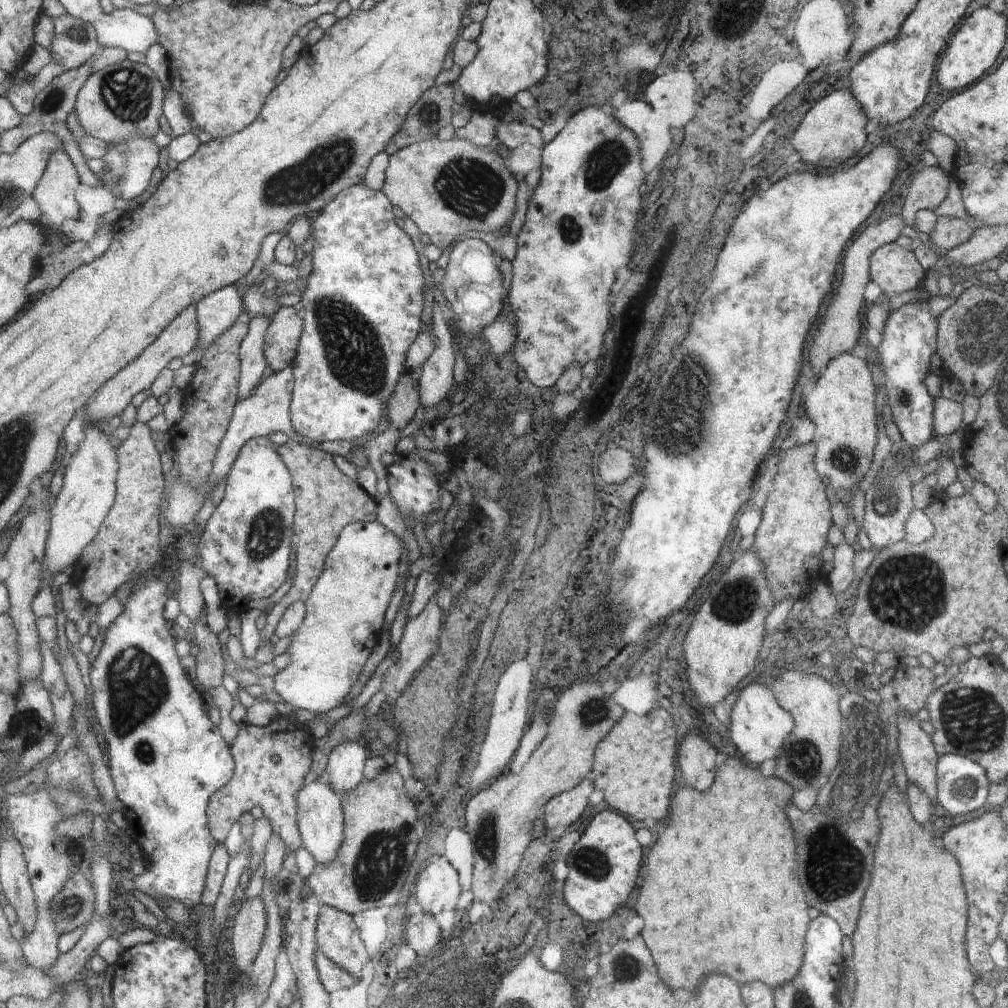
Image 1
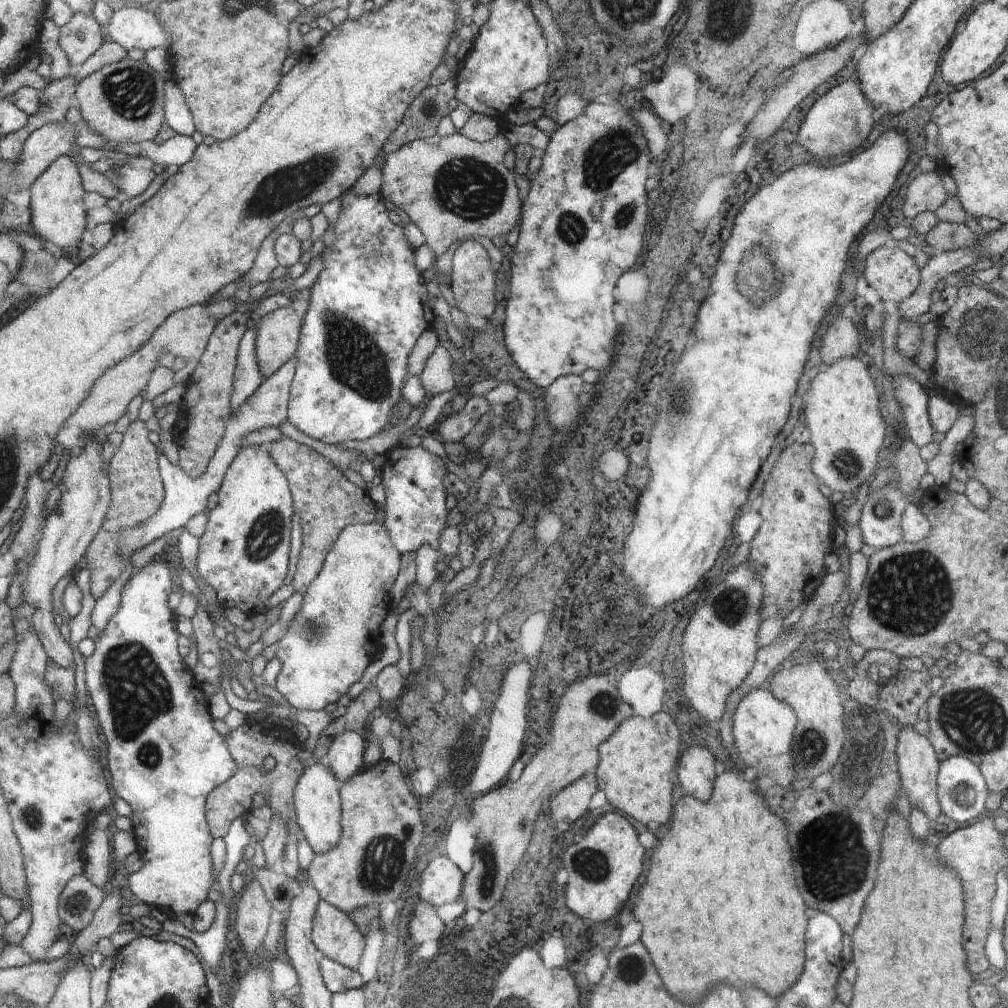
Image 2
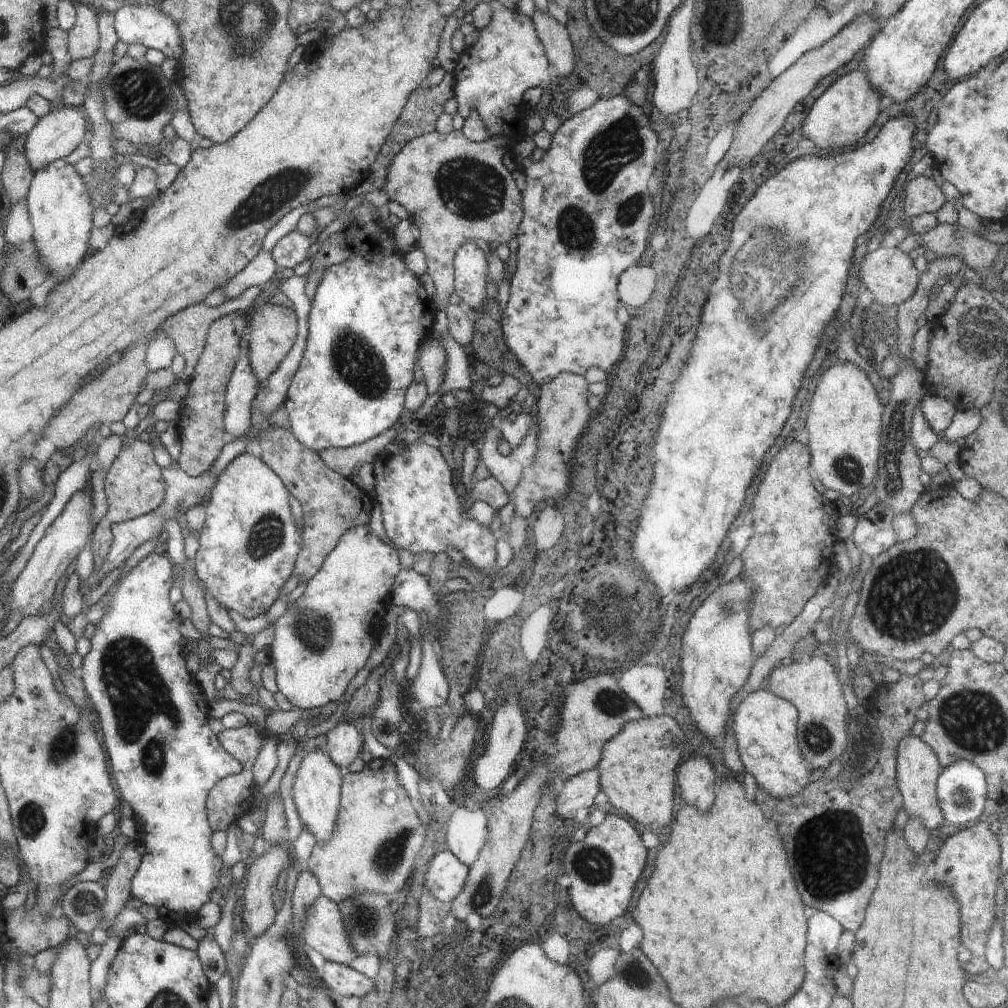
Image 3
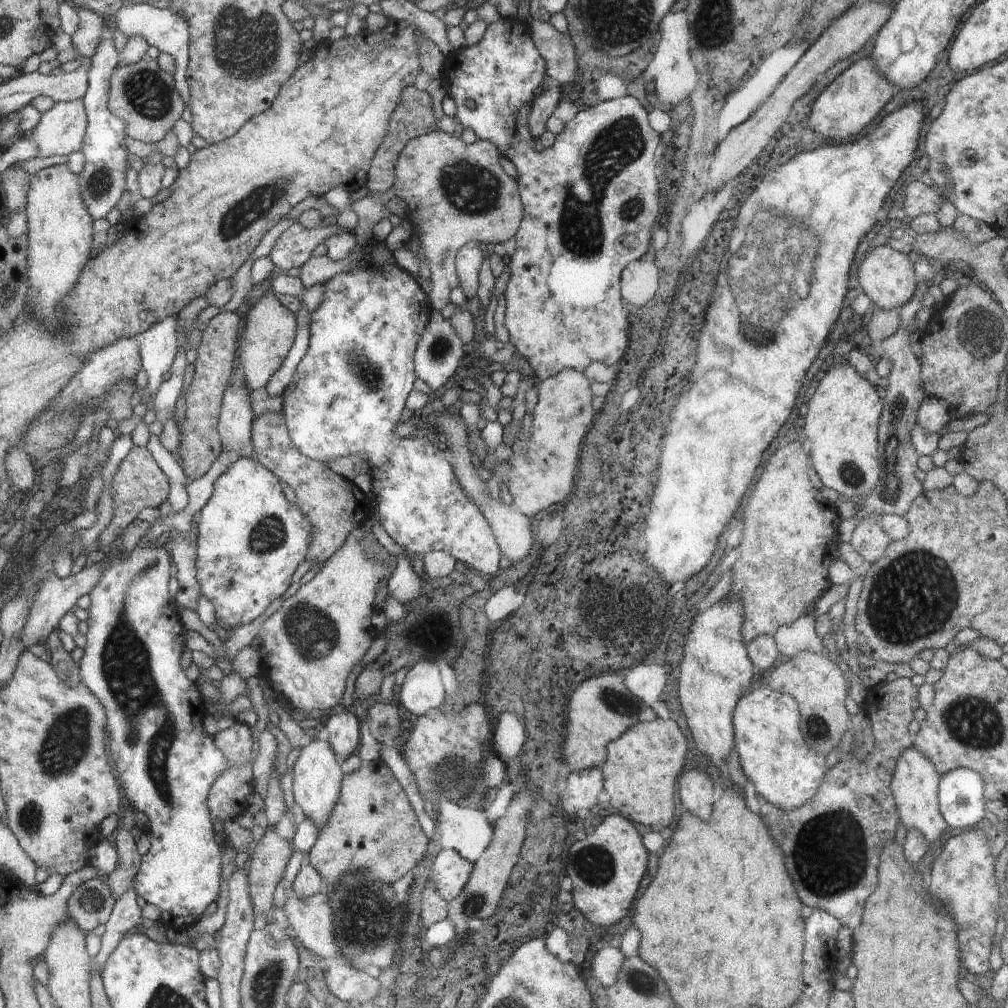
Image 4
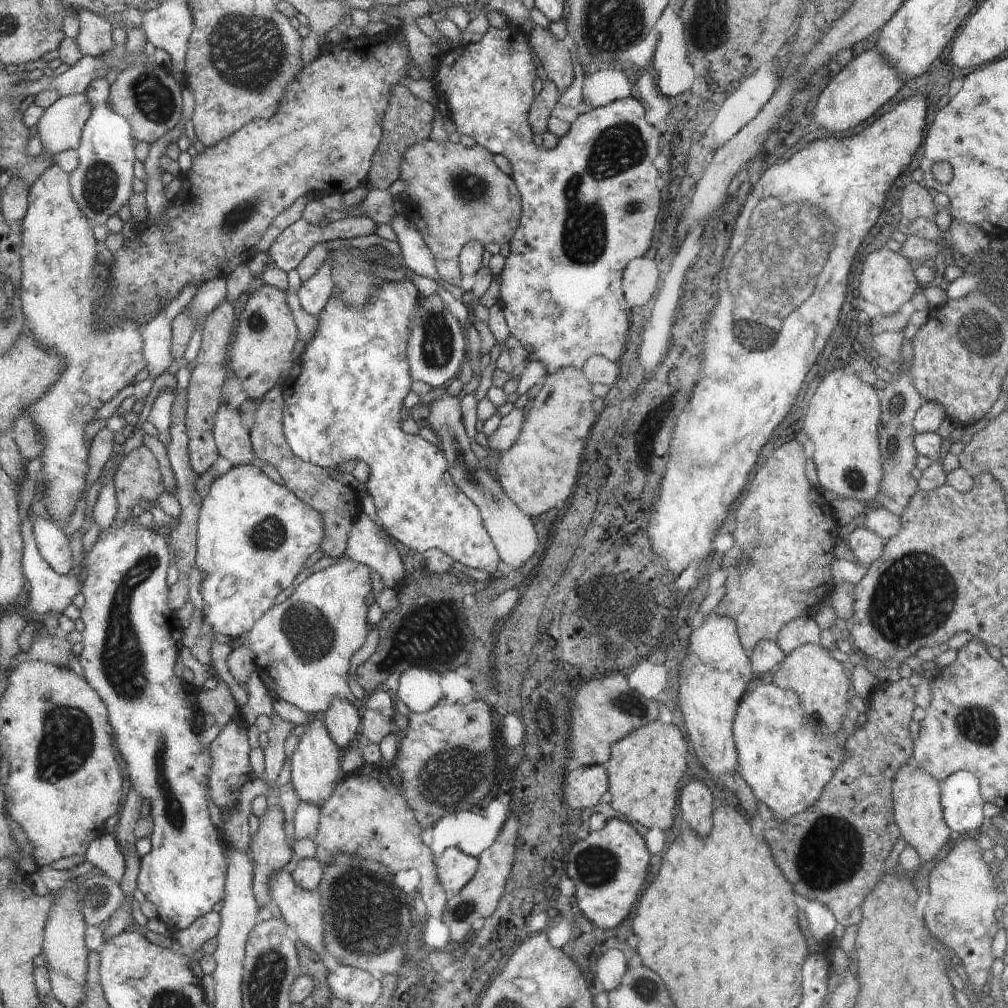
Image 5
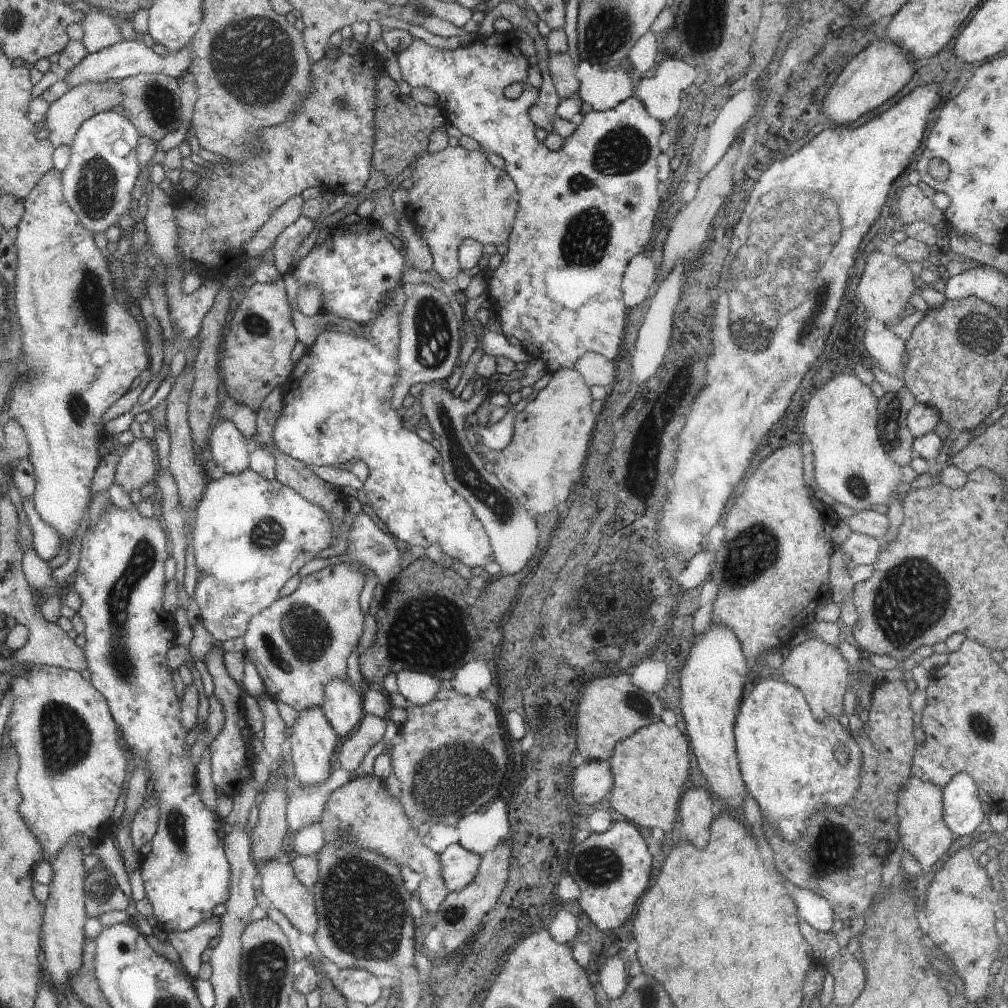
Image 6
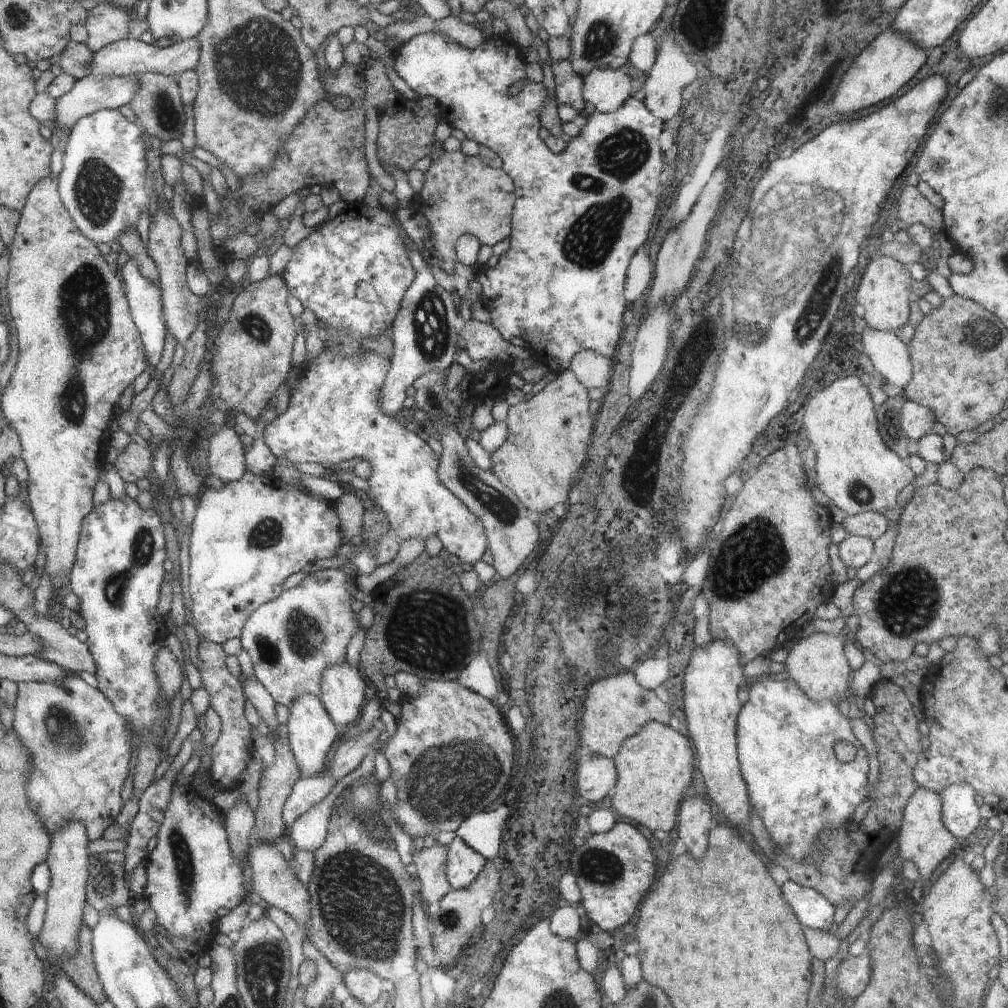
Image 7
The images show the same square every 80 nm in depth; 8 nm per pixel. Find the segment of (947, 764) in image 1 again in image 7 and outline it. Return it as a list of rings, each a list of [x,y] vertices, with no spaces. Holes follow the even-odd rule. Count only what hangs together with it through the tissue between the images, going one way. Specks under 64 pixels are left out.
[[[959,782],[940,791],[941,817],[944,826],[957,838],[965,842],[976,828],[982,825],[978,812],[975,790],[967,782]]]

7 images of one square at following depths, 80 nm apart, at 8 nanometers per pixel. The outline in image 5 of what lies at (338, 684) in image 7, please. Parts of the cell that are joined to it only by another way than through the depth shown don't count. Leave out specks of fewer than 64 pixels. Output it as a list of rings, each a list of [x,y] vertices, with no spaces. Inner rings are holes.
[[[336,694],[330,706],[321,715],[323,724],[342,752],[349,748],[359,735],[361,718],[358,709],[347,698]]]

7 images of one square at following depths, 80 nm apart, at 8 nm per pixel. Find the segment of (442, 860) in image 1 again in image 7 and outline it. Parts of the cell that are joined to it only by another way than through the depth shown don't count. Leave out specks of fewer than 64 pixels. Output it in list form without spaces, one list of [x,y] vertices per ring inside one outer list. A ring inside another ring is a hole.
[[[460,838],[453,839],[447,844],[445,873],[452,889],[463,889],[470,886],[487,860],[464,844]]]

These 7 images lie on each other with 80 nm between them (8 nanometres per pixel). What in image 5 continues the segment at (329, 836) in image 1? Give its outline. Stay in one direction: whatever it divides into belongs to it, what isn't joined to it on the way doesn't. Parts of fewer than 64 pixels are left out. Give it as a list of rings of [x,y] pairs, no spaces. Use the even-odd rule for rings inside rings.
[[[311,716],[311,720],[300,729],[299,741],[292,754],[292,784],[300,801],[324,805],[336,789],[336,780],[340,778],[342,751],[338,749],[332,736],[328,734],[321,717]]]

